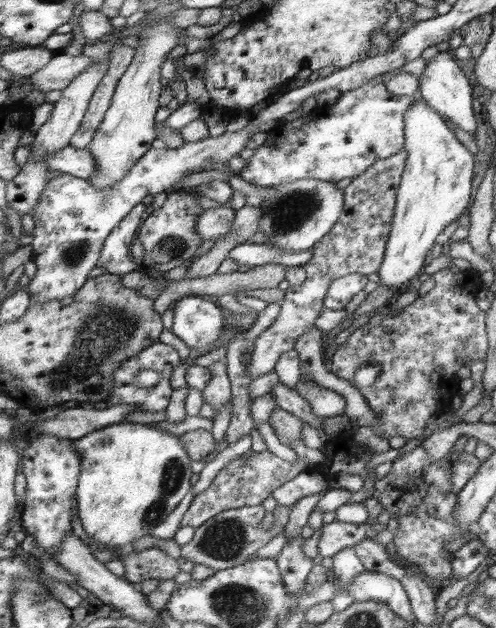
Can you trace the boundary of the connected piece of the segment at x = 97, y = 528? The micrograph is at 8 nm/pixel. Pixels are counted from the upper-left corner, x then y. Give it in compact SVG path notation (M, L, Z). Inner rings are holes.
M141 423L108 425L74 440L74 448L80 455L81 476L78 480L78 515L87 535L99 545L99 551L115 548L129 549L131 543L147 535L155 525L179 505L192 488L189 453L180 436Z

